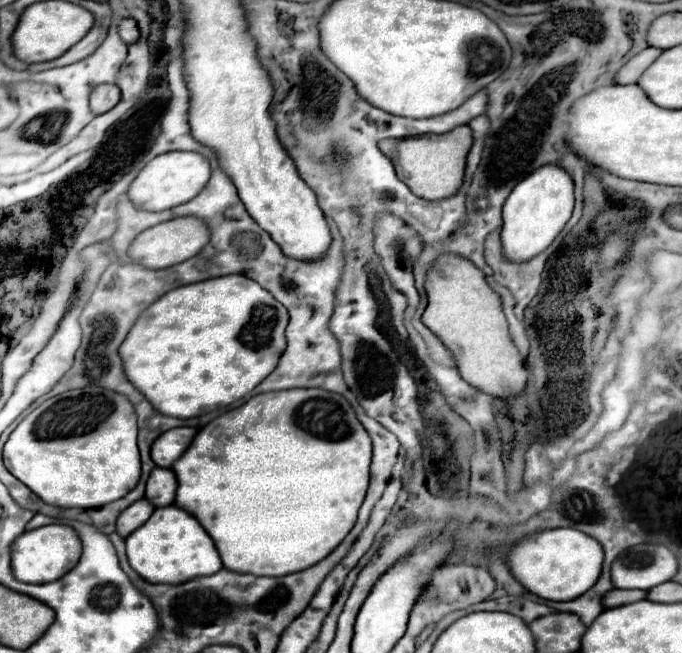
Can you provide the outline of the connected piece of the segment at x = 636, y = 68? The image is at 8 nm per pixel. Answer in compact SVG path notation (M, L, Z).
M646 47L640 53L636 53L614 77L616 83L620 85L628 85L628 83L636 83L636 79L644 73L644 69L652 63L652 59L656 59L662 51L656 47Z

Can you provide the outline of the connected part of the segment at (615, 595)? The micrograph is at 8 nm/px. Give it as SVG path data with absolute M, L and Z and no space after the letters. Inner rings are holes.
M612 589L612 591L608 591L608 593L602 597L602 605L604 605L606 609L612 609L612 607L620 607L620 605L634 603L634 601L640 601L640 599L646 599L646 591Z

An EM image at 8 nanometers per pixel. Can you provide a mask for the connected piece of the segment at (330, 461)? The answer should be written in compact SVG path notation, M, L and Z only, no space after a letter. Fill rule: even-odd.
M324 389L260 393L198 431L188 451L172 465L178 479L174 505L194 515L208 531L224 568L282 577L316 565L350 533L368 489L370 461L370 437L342 395Z

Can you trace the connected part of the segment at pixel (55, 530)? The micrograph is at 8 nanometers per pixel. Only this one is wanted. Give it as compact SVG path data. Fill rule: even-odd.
M46 525L32 531L24 531L12 543L12 573L22 583L50 583L66 575L82 555L82 543L78 533L66 525Z

